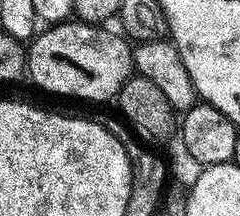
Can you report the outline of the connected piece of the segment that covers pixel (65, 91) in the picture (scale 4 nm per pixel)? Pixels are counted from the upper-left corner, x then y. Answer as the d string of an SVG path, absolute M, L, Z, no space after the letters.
M71 23L52 24L45 33L34 38L26 68L31 73L31 81L47 93L56 93L59 97L76 97L79 101L111 101L118 98L123 85L133 76L133 49L122 36L110 37L107 33L98 33L95 27L74 29Z

